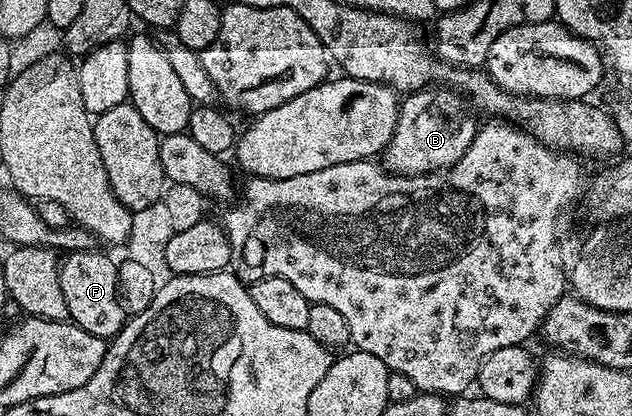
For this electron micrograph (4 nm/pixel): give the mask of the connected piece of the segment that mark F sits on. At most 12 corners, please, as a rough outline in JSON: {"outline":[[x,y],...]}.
{"outline":[[103,250],[60,262],[68,320],[111,338],[126,323],[117,261]]}

